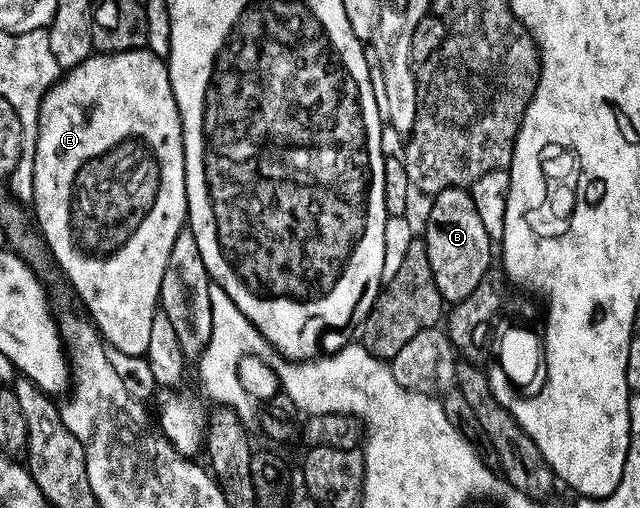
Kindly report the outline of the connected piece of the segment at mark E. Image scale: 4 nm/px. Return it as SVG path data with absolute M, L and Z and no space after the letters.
M123 51L113 55L93 53L82 60L77 67L65 70L54 86L44 94L40 106L40 124L36 152L34 153L33 195L30 207L36 210L36 223L40 226L39 238L48 246L54 262L60 266L62 274L68 278L71 290L84 305L85 311L96 325L107 346L120 349L122 353L147 356L150 345L150 324L158 313L162 273L166 273L166 261L170 261L170 249L174 237L185 230L188 218L188 198L186 197L186 169L184 168L184 138L178 105L174 101L174 89L170 85L168 65L153 51Z

